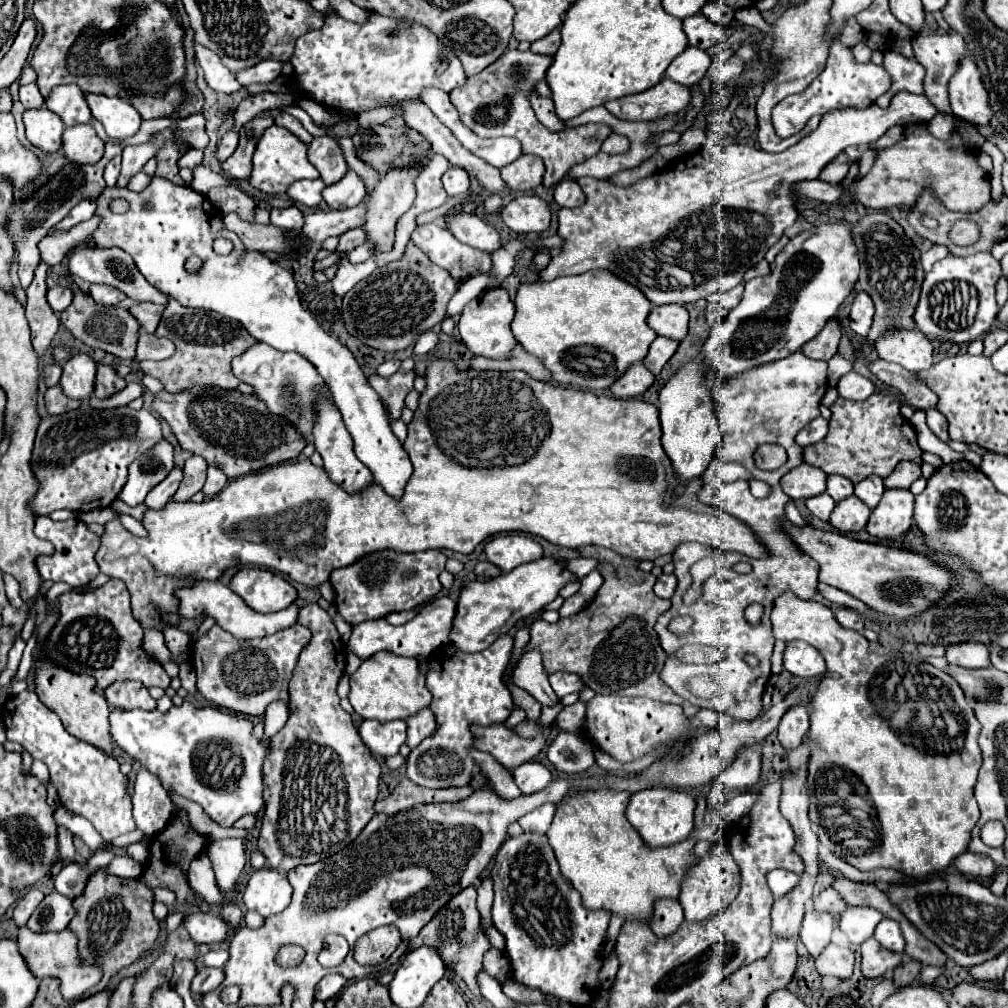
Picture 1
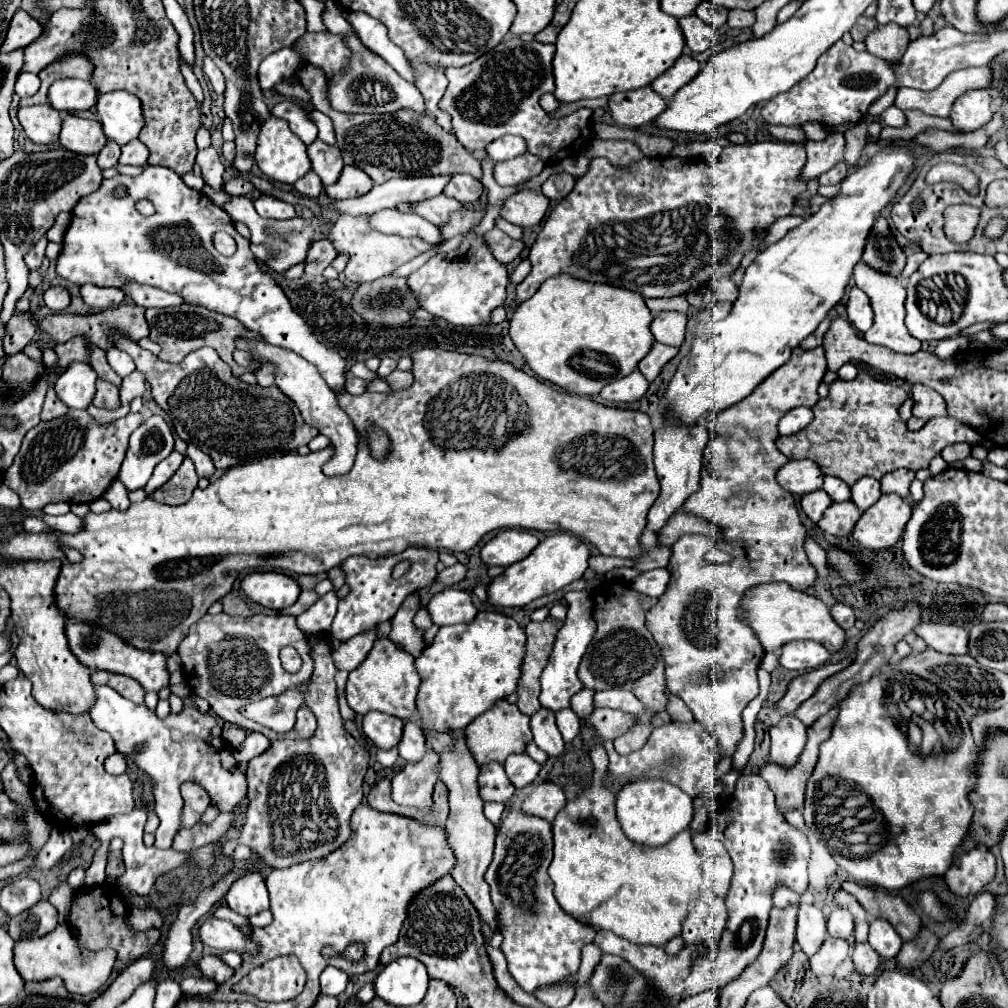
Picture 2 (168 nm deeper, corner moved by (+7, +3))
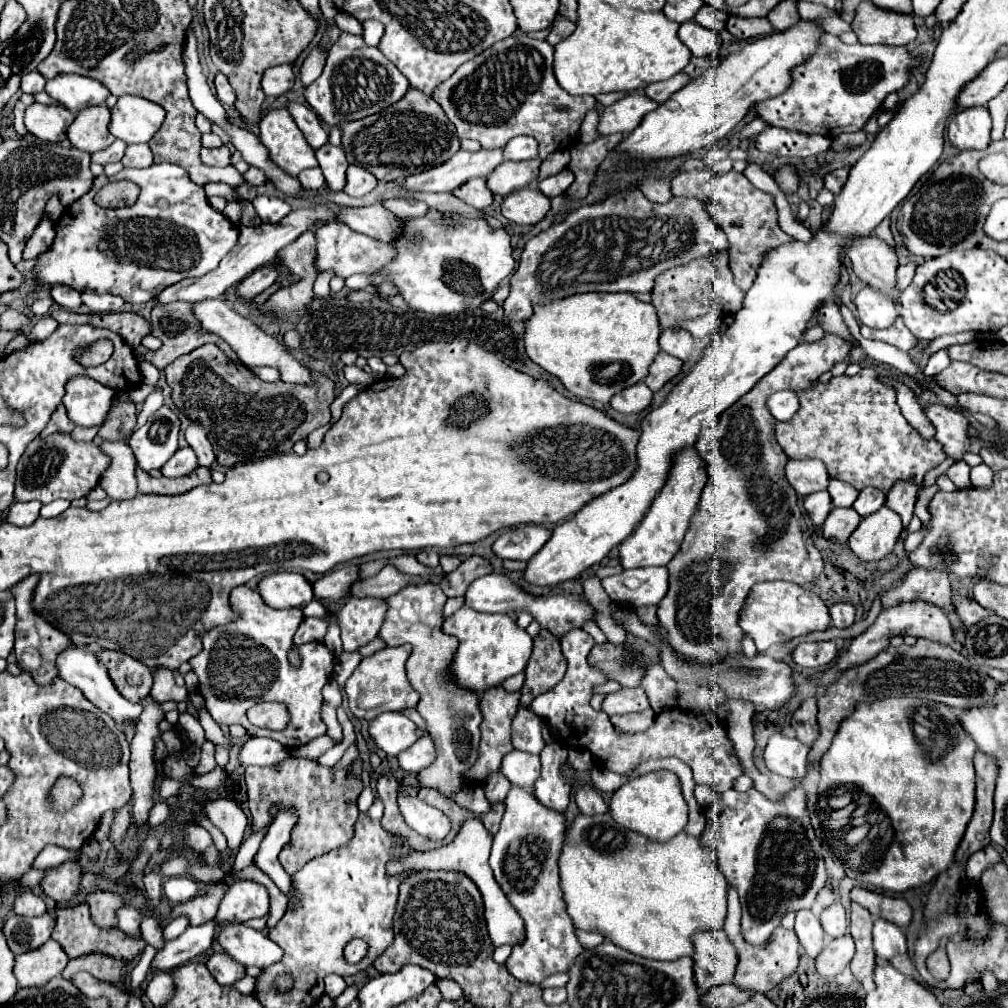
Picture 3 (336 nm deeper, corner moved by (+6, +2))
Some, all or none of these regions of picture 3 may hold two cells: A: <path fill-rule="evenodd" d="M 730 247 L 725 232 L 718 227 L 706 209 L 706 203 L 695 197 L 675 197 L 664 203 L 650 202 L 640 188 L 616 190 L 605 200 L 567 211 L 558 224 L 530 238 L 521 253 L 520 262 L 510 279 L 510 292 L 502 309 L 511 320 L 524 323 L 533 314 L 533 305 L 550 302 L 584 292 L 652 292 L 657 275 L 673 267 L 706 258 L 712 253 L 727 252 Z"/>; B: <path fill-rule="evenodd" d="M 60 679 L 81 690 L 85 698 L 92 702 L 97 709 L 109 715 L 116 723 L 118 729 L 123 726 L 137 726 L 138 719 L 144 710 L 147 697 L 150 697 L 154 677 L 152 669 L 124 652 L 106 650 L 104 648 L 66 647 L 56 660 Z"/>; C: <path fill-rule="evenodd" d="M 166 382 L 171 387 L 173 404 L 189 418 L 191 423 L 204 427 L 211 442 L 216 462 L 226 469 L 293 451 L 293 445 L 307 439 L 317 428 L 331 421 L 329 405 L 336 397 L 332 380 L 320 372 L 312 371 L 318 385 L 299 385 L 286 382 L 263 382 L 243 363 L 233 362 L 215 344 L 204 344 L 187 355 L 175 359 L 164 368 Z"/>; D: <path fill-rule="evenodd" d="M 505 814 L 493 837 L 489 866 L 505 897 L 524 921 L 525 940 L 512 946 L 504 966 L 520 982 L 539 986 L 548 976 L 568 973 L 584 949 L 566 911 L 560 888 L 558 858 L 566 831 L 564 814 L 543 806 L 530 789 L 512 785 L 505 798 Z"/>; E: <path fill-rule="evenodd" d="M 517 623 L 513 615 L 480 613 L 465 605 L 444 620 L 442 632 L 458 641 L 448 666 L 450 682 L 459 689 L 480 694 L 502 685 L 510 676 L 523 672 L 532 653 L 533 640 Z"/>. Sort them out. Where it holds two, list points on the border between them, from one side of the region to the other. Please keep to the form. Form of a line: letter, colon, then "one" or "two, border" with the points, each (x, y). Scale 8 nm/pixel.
A: one
B: two, border (93, 650), (94, 656), (106, 669), (114, 687), (132, 702), (144, 703)
C: one
D: one
E: one

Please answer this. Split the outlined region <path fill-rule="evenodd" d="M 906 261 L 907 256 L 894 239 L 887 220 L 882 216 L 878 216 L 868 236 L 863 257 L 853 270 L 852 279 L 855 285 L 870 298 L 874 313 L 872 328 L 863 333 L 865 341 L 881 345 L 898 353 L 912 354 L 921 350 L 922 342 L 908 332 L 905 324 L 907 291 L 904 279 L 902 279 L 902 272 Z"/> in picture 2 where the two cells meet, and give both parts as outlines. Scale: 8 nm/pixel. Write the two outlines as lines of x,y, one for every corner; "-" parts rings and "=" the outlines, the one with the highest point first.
878,216
872,226
861,260
868,262
868,265
875,269
902,277
907,256
894,239
884,217
=
860,260
859,263
856,264
852,279
855,285
870,298
870,304
872,304
874,313
872,328
863,333
865,341
875,345
881,345
898,353
912,354
920,351
922,342
908,332
908,328
905,324
905,300
907,291
905,289
904,279
895,276
895,274
885,272
885,270
875,269
871,265
868,265
868,262
863,260

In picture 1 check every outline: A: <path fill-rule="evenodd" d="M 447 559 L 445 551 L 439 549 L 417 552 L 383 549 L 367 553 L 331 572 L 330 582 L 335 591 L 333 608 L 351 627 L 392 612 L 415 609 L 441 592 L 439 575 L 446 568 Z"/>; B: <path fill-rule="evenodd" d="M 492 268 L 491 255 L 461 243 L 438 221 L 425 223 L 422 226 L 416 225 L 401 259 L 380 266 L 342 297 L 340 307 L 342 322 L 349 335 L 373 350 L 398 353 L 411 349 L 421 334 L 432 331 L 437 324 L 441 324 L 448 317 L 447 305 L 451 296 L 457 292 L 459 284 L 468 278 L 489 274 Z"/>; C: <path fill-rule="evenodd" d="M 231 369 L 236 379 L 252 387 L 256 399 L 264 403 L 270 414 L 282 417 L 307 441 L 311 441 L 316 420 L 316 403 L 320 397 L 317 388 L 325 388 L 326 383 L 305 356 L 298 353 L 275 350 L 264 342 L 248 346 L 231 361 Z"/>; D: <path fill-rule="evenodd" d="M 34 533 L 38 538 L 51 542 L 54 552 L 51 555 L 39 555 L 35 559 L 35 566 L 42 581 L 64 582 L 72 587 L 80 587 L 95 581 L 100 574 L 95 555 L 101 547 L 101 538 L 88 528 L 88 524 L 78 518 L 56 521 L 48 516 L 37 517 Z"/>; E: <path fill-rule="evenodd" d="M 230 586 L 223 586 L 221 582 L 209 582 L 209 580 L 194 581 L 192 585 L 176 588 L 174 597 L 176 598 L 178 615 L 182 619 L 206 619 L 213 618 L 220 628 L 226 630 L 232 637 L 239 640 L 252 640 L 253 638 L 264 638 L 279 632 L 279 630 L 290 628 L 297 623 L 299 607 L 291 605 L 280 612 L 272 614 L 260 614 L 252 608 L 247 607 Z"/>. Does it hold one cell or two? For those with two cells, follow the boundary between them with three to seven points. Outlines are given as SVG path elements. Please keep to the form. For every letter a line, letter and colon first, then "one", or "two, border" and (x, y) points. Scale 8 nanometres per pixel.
A: one
B: two, border (410, 241), (433, 263), (442, 267), (458, 284)
C: one
D: one
E: one

